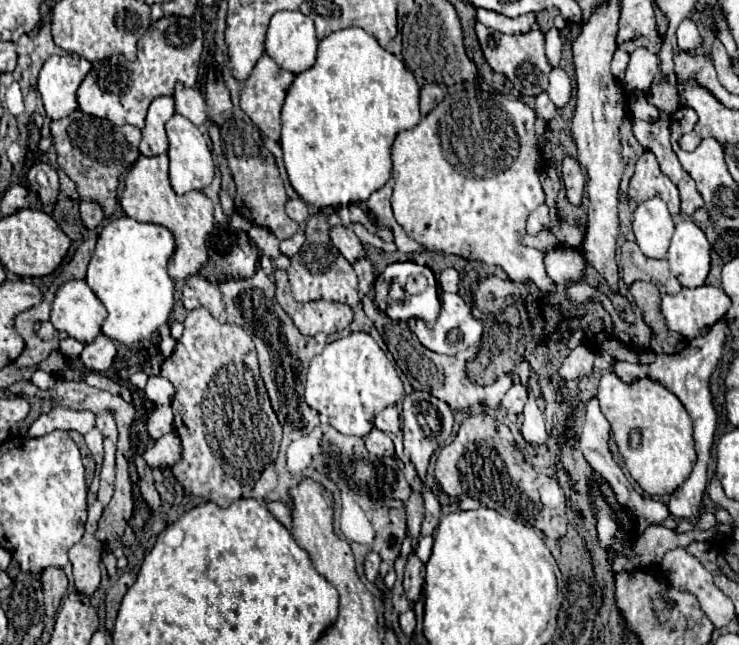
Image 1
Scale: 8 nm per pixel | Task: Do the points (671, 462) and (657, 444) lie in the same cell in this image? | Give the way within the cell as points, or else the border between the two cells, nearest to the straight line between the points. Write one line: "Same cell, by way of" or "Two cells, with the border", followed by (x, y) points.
Same cell, by way of (662, 453)

